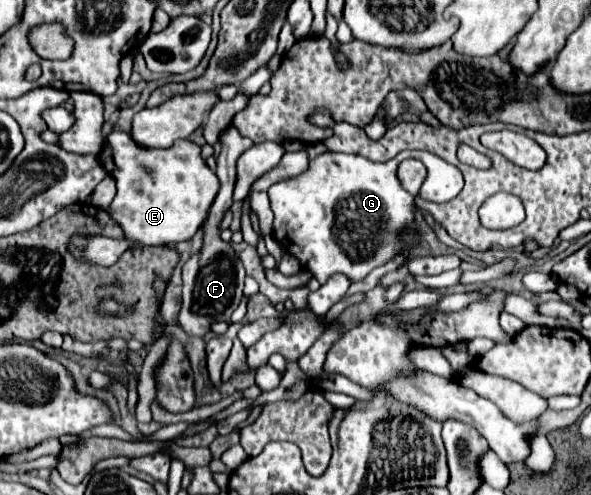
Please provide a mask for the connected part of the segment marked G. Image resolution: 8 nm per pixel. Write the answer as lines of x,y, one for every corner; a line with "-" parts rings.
405,150
389,162
371,162
363,156
327,152
309,160
309,168
299,176
281,180
269,188
271,210
275,214
275,240
283,250
293,254
303,268
313,272
319,284
325,284
331,274
343,274
349,282
359,282
397,252
409,254
409,248
397,244
399,232
413,224
415,198
401,186
397,168
411,157
421,160
427,168
419,198
449,202
461,192
463,176
459,168
431,152

